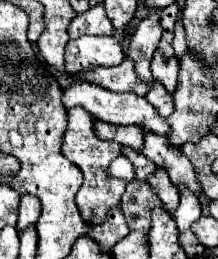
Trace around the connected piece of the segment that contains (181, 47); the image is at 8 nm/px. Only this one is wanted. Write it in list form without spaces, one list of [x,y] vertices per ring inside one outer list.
[[[179,20],[179,22],[177,22],[177,26],[175,26],[173,48],[175,48],[175,56],[177,56],[177,58],[179,58],[181,54],[185,54],[185,52],[187,52],[187,40],[185,40],[185,30],[183,30],[181,20]]]

